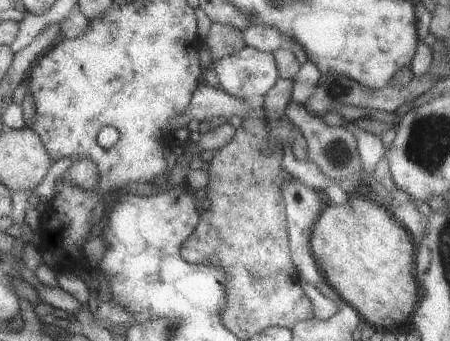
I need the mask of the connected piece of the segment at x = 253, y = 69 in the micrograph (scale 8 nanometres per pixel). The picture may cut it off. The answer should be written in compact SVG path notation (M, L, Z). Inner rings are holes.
M244 46L232 55L213 60L218 87L232 97L246 100L247 97L264 95L278 81L279 73L273 53L261 52L259 49Z

